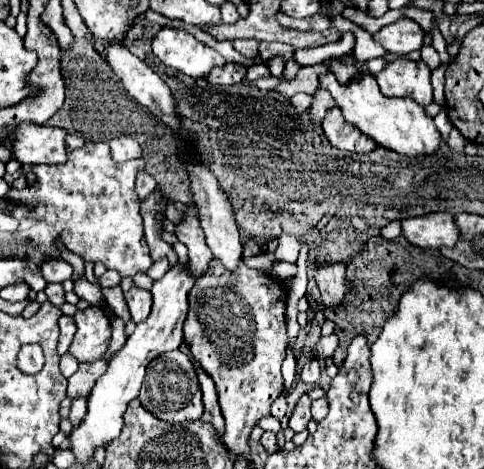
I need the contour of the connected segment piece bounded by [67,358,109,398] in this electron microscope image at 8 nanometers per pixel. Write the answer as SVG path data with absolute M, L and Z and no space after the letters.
M105 358L97 360L97 362L87 362L87 364L79 364L77 372L73 376L69 376L69 386L67 386L67 396L69 398L77 398L77 396L89 396L89 392L93 390L97 378L101 374L105 374L109 362Z

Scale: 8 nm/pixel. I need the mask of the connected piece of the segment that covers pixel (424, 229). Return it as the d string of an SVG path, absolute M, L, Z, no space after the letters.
M433 212L425 216L401 220L403 236L419 248L453 248L459 238L455 216L449 212Z

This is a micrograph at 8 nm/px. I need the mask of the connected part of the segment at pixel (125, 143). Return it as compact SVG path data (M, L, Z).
M121 136L121 138L113 138L109 142L111 146L111 158L115 162L127 162L127 160L135 160L135 158L141 158L143 150L141 146L137 144L135 138L131 136Z

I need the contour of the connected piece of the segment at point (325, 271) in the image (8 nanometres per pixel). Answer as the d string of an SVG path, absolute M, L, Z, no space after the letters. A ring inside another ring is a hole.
M331 264L315 272L315 280L321 292L323 308L337 308L343 304L345 294L349 292L349 282L345 282L345 264Z

